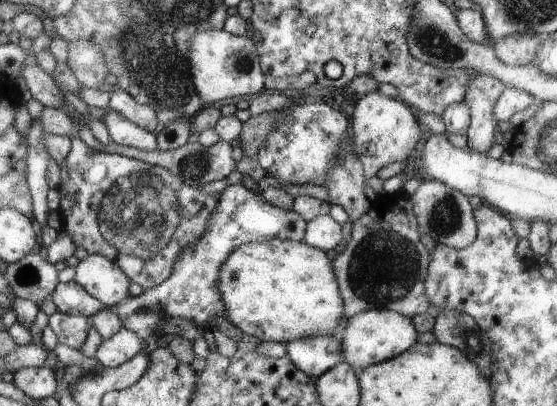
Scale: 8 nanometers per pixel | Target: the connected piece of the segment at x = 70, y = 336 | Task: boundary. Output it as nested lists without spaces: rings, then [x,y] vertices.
[[[56,311],[48,316],[49,328],[57,336],[59,343],[81,350],[81,344],[85,344],[88,332],[91,330],[88,317],[83,315],[66,315]]]

